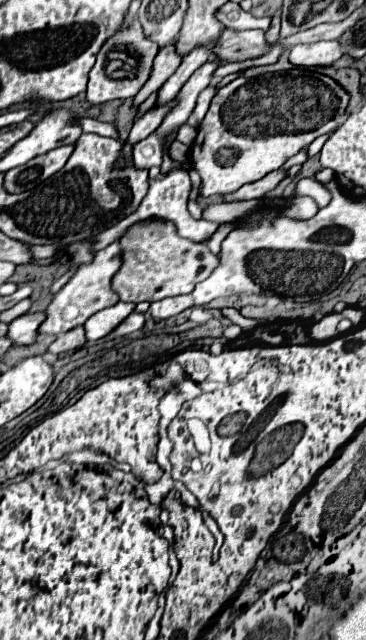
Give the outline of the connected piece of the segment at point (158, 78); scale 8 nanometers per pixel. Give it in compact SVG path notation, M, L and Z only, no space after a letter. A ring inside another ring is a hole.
M170 41L166 47L162 47L154 59L154 65L152 65L152 73L148 77L148 81L144 83L144 87L136 93L136 97L132 99L132 107L136 109L142 101L146 101L154 91L158 91L162 87L162 83L178 69L178 65L182 63L180 55L176 55L174 51L174 43L176 41Z

